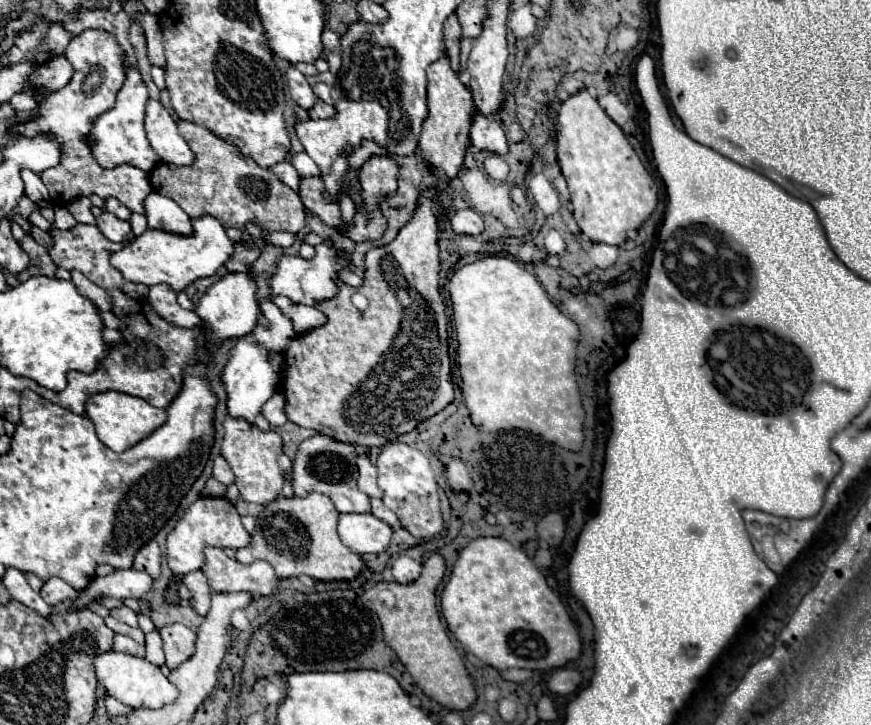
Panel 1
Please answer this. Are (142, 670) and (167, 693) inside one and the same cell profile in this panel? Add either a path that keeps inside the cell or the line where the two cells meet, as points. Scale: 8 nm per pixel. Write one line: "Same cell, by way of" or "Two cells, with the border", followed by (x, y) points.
Same cell, by way of (153, 685)

